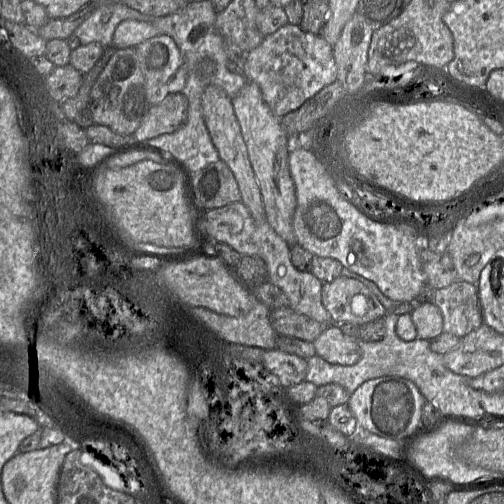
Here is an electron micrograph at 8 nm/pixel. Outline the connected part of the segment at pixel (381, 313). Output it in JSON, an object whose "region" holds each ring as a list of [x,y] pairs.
{"region":[[[342,275],[323,283],[322,303],[333,323],[362,325],[386,316],[385,307],[367,286]]]}

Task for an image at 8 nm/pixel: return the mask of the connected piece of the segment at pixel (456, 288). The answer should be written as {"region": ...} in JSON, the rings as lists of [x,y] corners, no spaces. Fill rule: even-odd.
{"region":[[[461,280],[434,291],[433,303],[443,317],[443,331],[463,338],[483,324],[477,288]]]}

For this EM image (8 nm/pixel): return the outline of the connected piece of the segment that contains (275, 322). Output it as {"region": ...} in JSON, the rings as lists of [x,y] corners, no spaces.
{"region":[[[290,307],[271,309],[270,322],[278,336],[313,342],[329,325],[317,322]]]}

